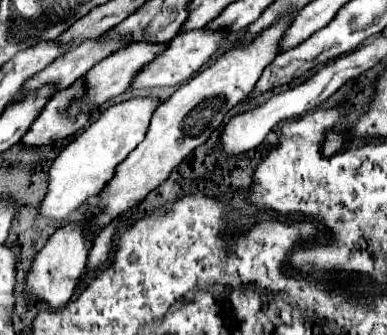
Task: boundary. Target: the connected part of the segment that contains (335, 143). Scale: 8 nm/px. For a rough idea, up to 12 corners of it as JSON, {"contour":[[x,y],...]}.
{"contour":[[328,133],[324,155],[334,155],[342,149],[346,135]]}

